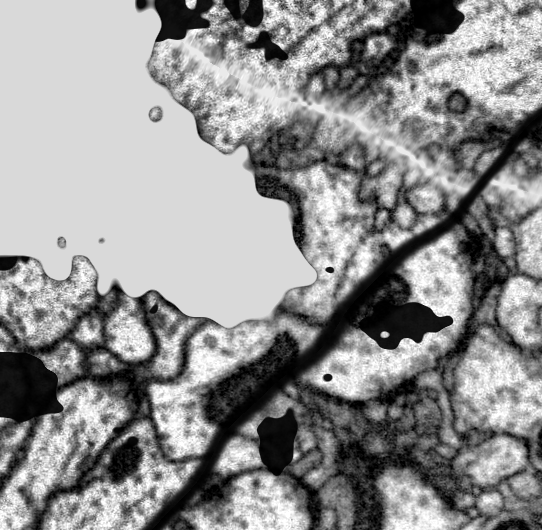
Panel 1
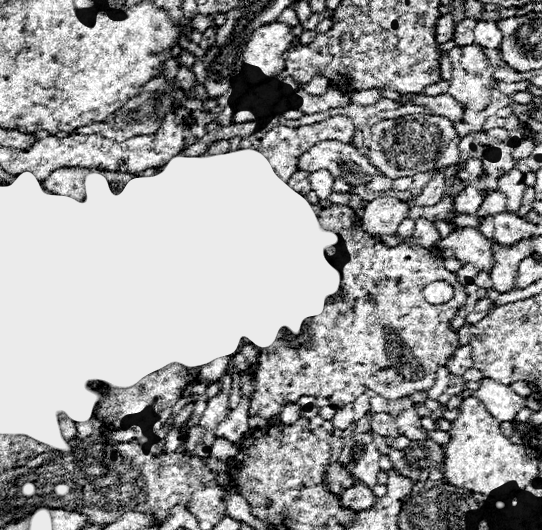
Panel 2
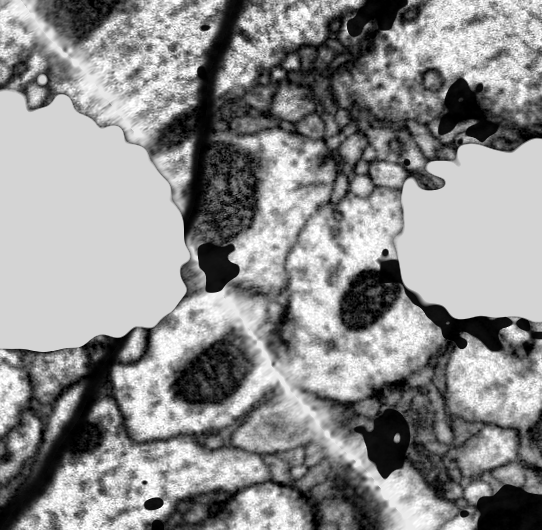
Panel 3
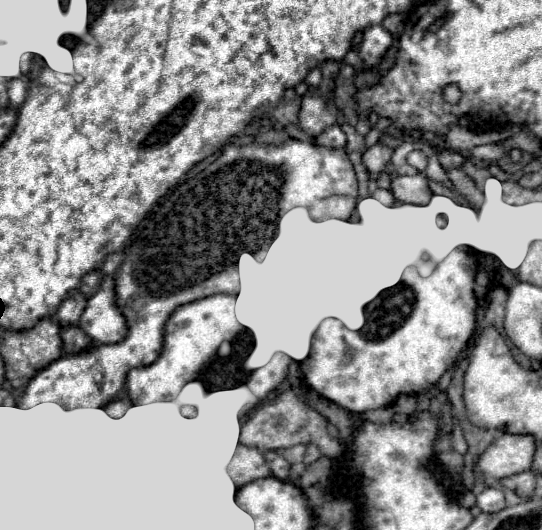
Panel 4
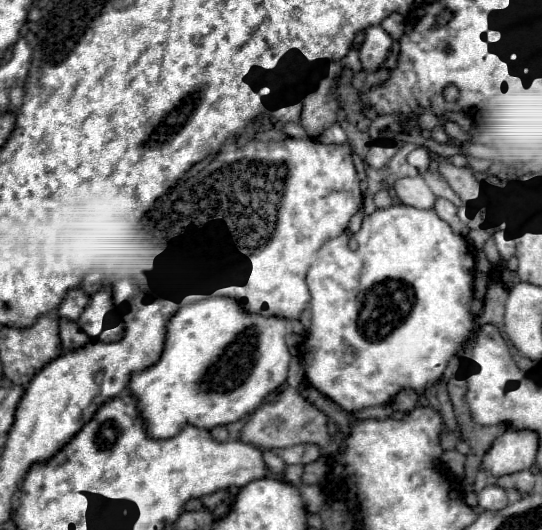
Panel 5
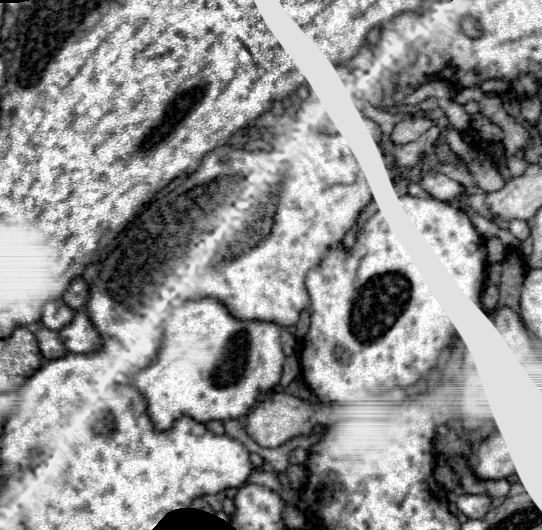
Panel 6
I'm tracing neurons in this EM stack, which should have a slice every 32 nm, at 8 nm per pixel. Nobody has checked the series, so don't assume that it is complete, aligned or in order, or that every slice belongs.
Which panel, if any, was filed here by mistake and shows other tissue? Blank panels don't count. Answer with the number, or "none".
2

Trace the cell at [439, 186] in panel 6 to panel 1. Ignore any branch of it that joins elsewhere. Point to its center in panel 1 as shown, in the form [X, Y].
[424, 199]

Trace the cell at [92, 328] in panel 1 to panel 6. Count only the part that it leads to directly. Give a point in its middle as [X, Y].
[56, 314]

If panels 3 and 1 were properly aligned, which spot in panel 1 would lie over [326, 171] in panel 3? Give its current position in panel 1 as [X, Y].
[369, 201]

